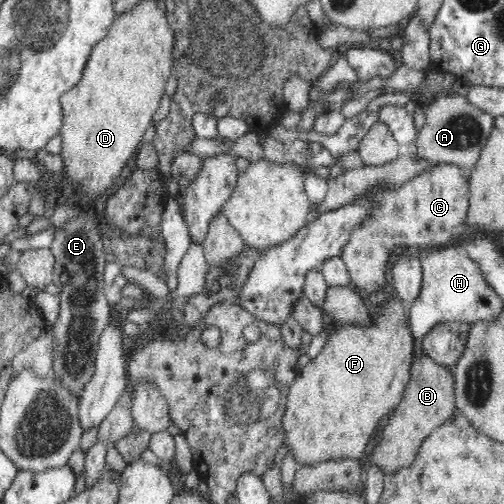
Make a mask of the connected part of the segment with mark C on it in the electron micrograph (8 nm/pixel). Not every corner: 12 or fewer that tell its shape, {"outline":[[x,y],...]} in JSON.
{"outline":[[438,161],[380,198],[341,252],[352,286],[390,286],[396,248],[454,241],[469,207]]}

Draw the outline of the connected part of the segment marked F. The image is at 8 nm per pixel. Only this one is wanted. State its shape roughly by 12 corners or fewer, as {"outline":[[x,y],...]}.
{"outline":[[398,298],[298,372],[283,451],[362,458],[411,380]]}

